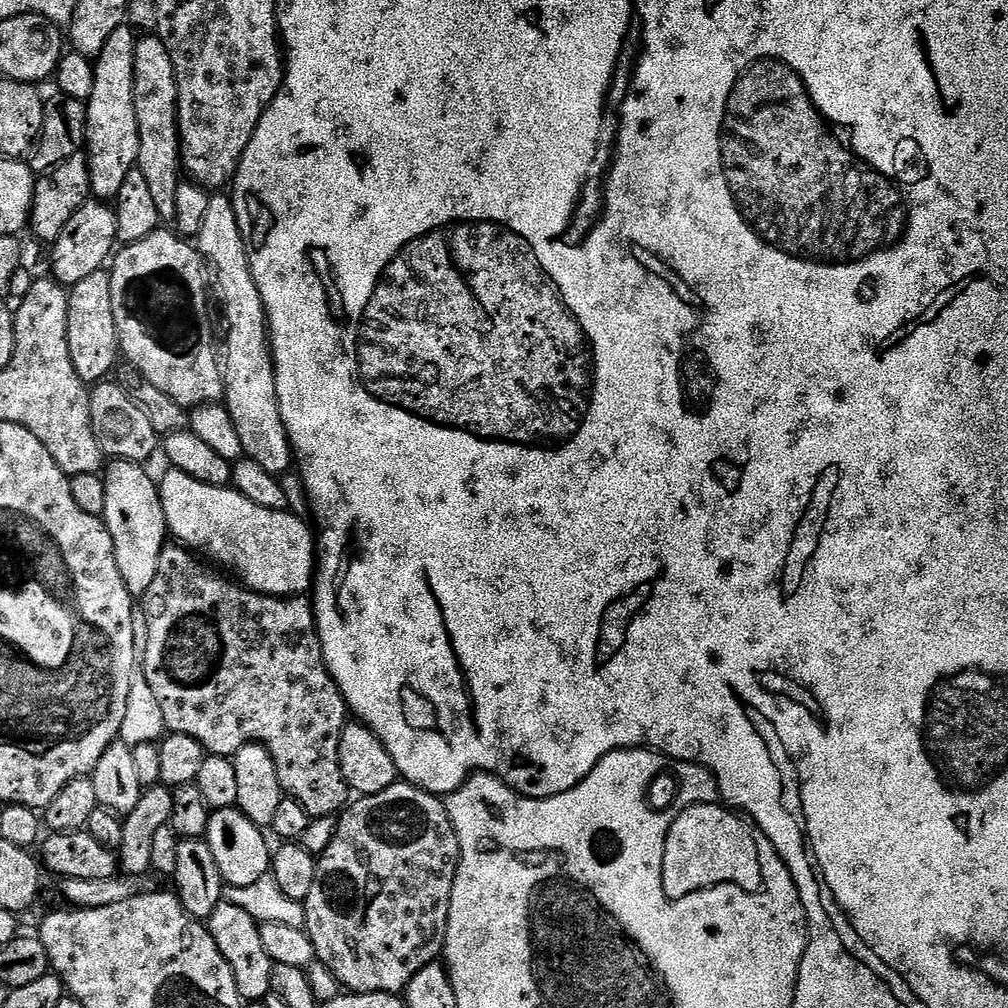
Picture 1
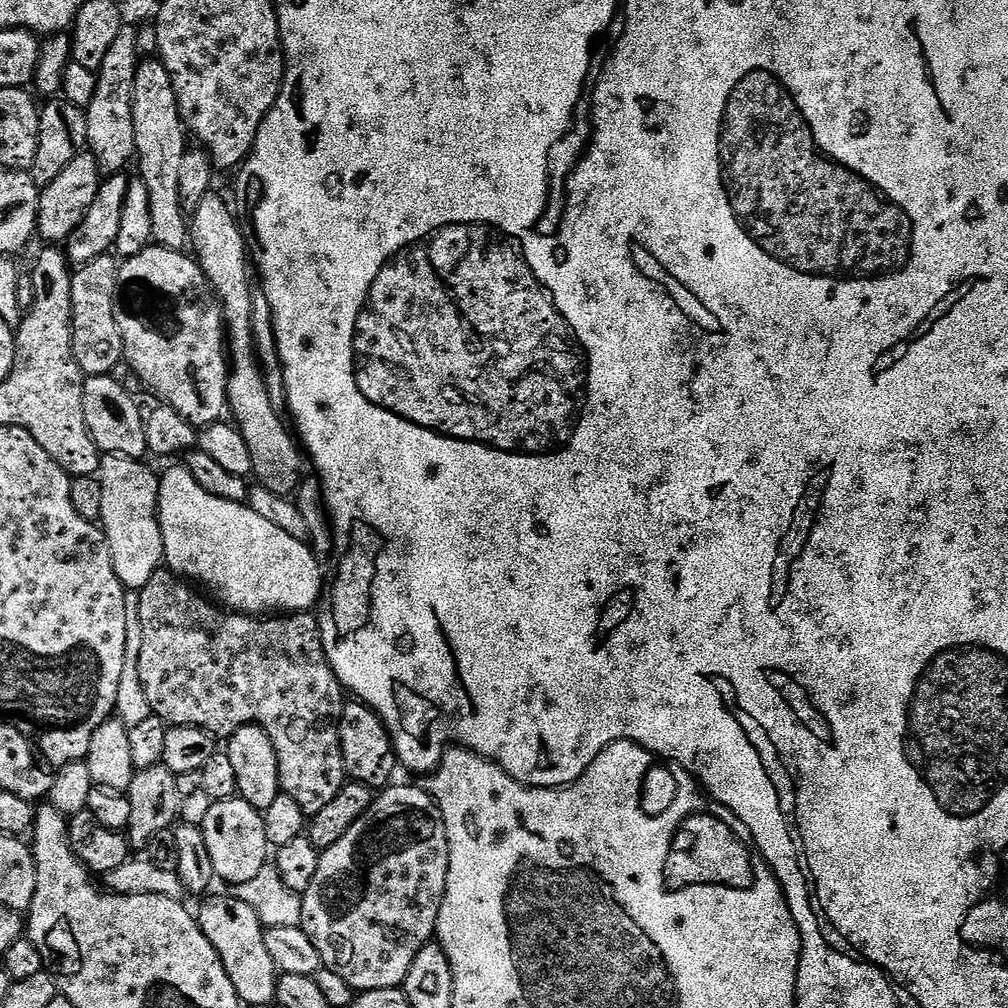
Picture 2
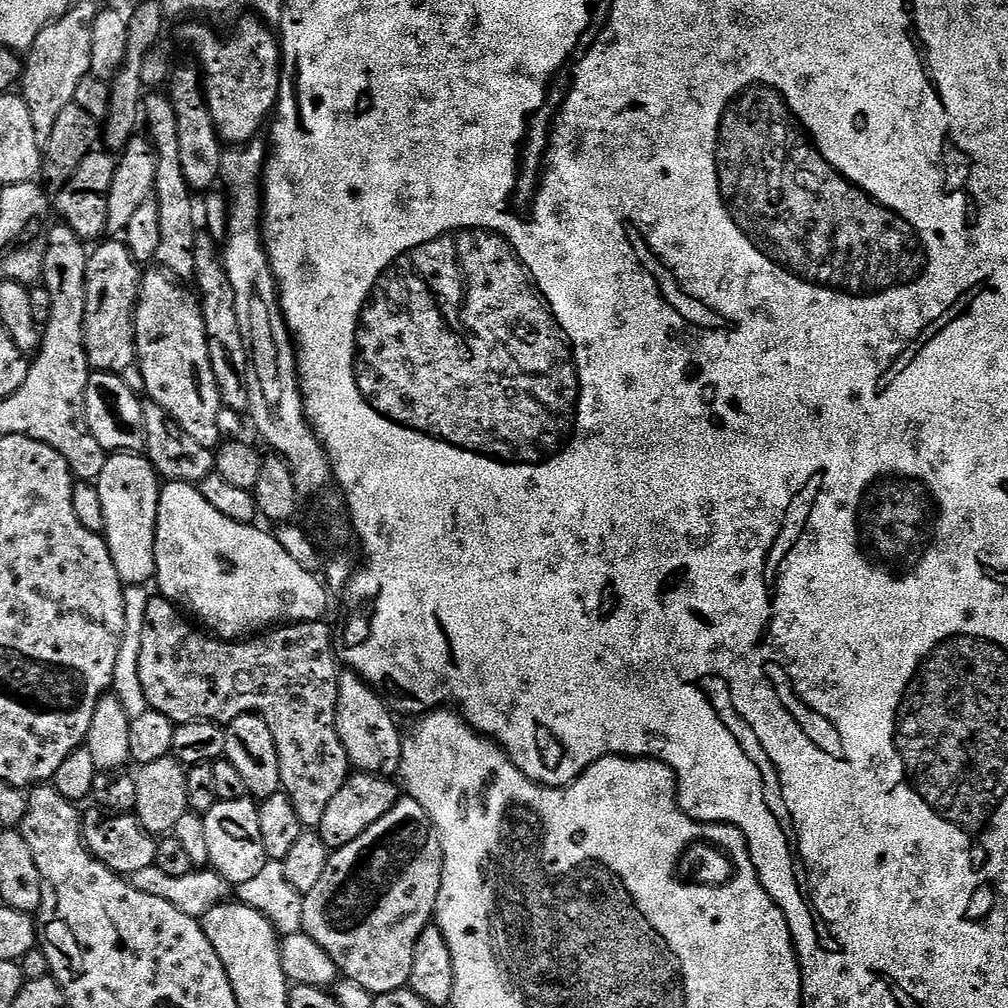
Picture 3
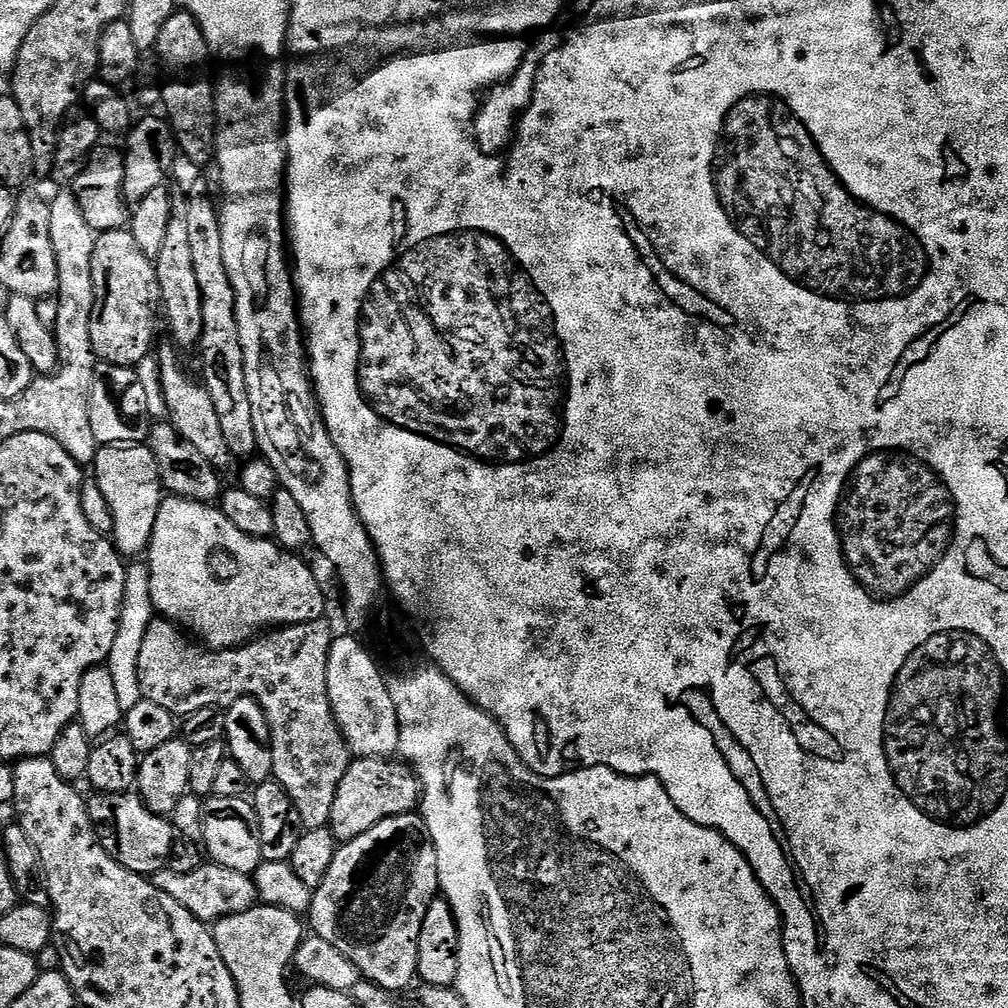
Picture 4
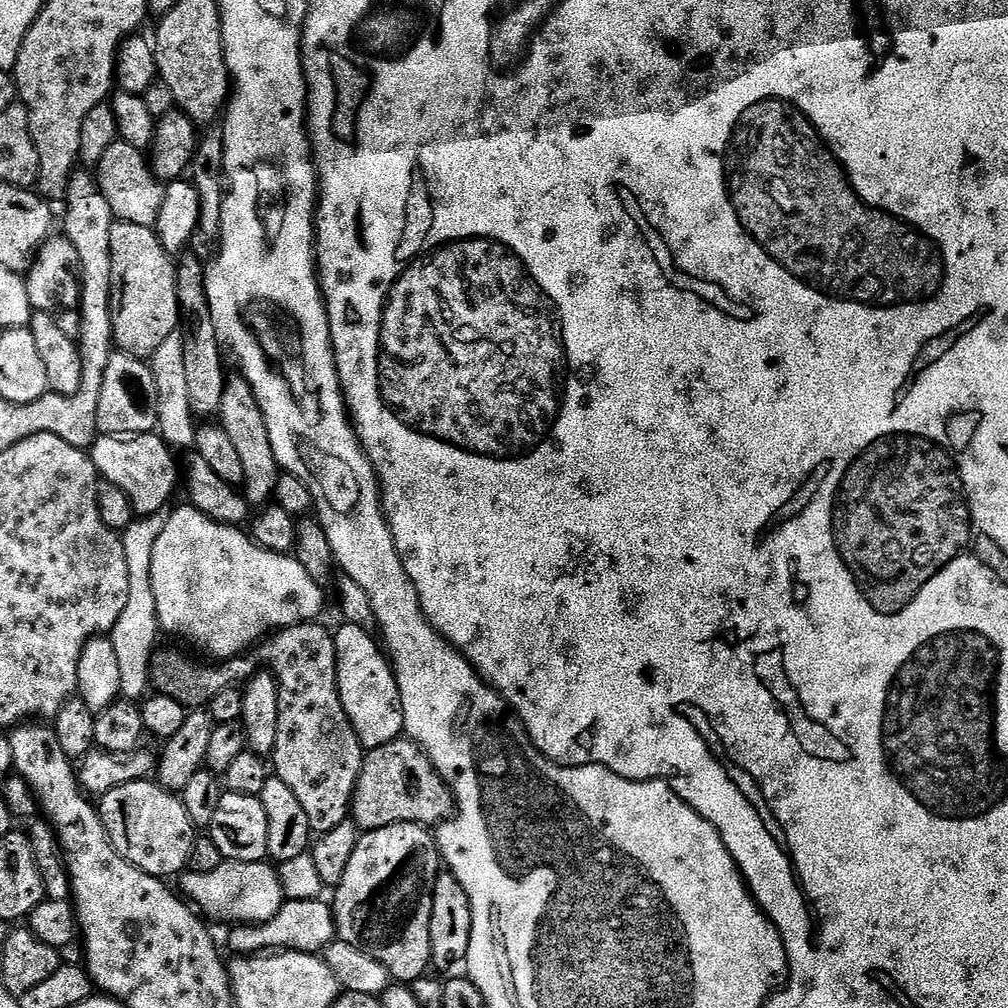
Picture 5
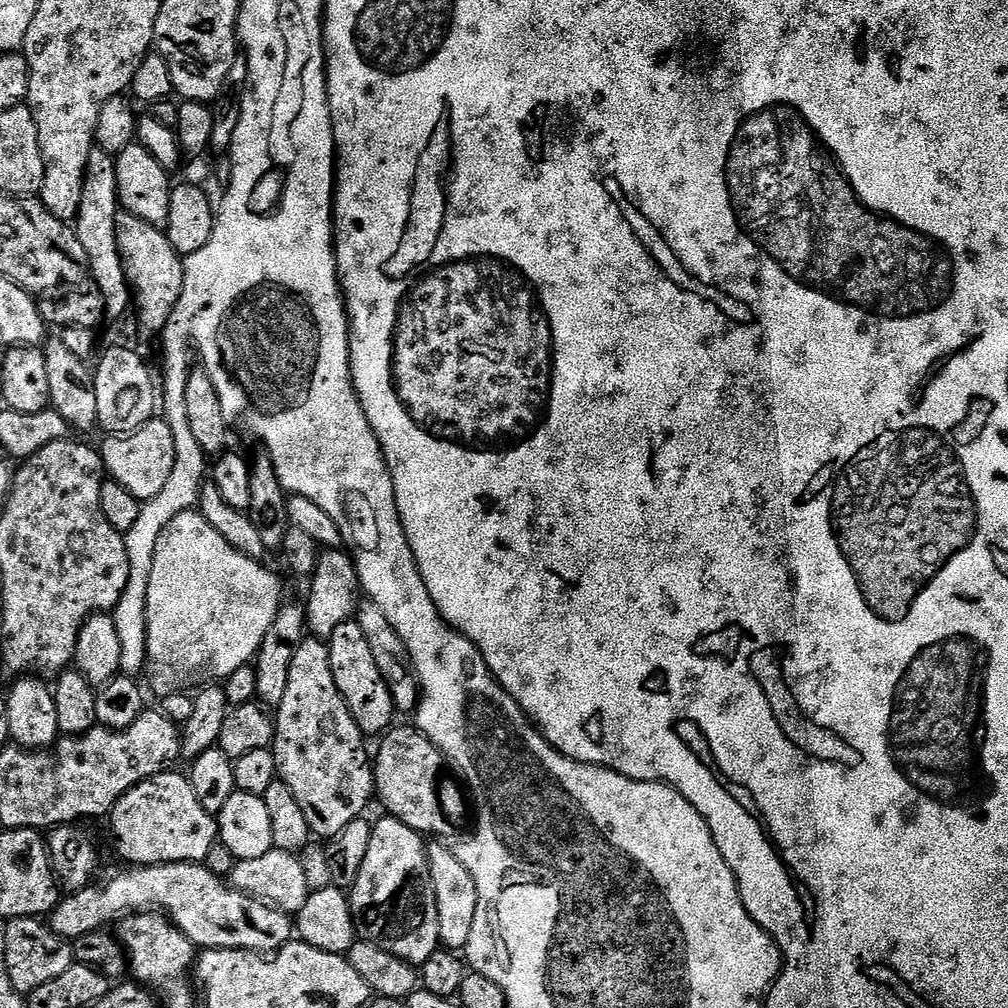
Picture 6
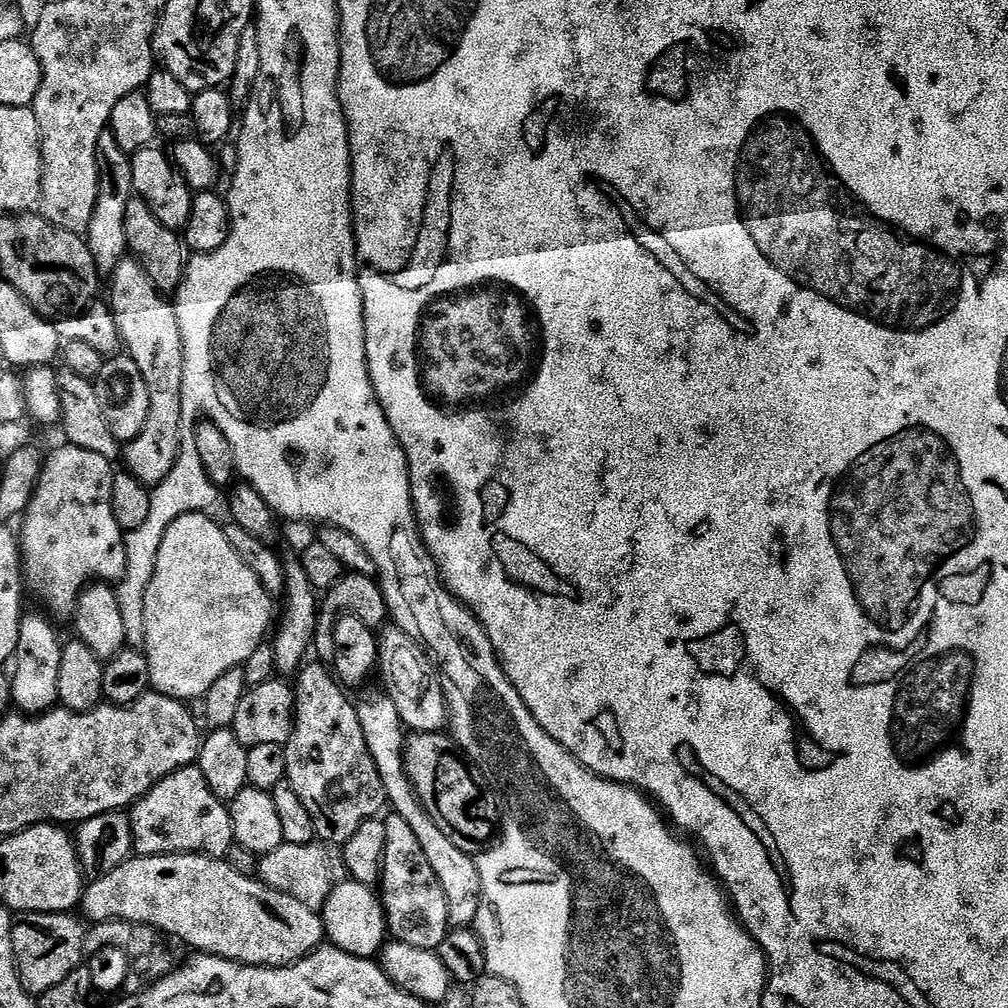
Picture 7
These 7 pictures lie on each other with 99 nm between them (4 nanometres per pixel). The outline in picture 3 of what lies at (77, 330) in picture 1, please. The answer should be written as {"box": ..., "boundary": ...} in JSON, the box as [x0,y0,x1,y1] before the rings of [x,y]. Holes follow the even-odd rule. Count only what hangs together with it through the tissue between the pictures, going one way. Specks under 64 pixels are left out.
{"box":[84,238,142,374],"boundary":[[[108,238],[105,244],[103,242],[97,243],[97,248],[91,249],[88,265],[86,266],[86,314],[84,315],[84,347],[88,354],[89,365],[93,369],[99,370],[104,374],[124,374],[128,367],[137,363],[138,357],[136,354],[136,307],[140,299],[140,286],[142,283],[142,268],[135,256],[132,255],[131,249],[128,248],[127,243],[120,238]]]}

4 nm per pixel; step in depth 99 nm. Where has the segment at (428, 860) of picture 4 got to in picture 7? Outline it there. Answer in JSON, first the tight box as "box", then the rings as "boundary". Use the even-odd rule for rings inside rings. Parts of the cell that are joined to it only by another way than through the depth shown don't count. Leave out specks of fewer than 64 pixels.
{"box":[378,814,450,950],"boundary":[[[392,814],[389,817],[384,820],[386,848],[378,885],[384,918],[388,922],[388,936],[406,946],[436,950],[450,931],[446,894],[442,894],[442,886],[434,870],[430,870],[430,862],[426,862],[426,854],[422,854],[422,846],[418,846],[414,830],[410,830],[410,825],[402,822],[400,816]]]}

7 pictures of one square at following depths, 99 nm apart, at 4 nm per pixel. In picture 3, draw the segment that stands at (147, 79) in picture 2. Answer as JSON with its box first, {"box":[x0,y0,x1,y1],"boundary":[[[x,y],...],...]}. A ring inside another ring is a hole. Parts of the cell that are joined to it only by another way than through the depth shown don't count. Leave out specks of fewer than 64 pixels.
{"box":[146,94,198,282],"boundary":[[[152,94],[146,100],[146,124],[152,127],[150,138],[156,145],[156,157],[158,158],[158,174],[156,175],[156,187],[154,198],[158,202],[159,214],[162,218],[162,242],[158,246],[156,260],[161,269],[167,270],[173,277],[181,281],[188,282],[195,277],[195,238],[198,231],[196,225],[196,212],[198,216],[198,204],[195,204],[192,188],[186,182],[182,174],[182,158],[180,157],[180,147],[178,146],[178,118],[174,114],[174,106],[171,99],[164,94]]]}

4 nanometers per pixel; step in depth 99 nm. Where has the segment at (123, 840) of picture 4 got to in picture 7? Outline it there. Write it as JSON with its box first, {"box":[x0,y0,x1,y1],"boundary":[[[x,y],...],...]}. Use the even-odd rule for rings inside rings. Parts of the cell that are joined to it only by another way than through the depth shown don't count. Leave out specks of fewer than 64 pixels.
{"box":[130,766,234,857],"boundary":[[[199,766],[180,768],[174,774],[162,778],[141,800],[130,809],[132,817],[132,847],[138,856],[174,856],[177,852],[195,852],[202,856],[227,857],[234,847],[232,813],[229,805],[219,800]]]}

